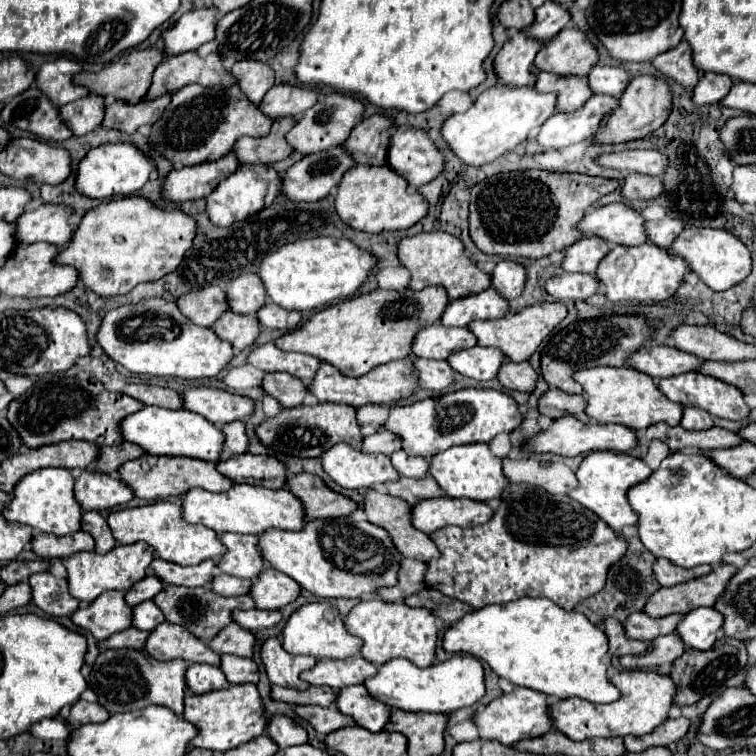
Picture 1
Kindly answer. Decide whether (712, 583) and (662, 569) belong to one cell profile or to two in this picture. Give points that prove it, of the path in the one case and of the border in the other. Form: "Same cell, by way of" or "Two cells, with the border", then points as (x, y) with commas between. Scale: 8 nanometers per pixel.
Two cells, with the border (660, 587), (676, 586), (695, 578), (701, 578), (701, 576), (709, 574), (712, 567)

